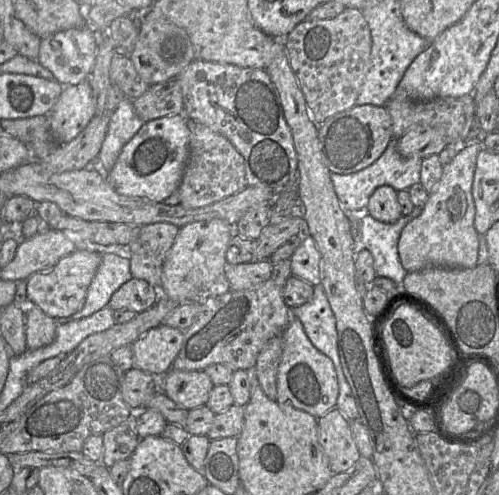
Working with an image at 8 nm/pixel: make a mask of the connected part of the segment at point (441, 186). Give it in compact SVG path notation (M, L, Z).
M482 138L480 142L471 145L460 145L456 157L443 167L442 177L433 192L429 194L422 213L403 228L398 241L398 254L407 272L427 267L474 268L478 265L479 233L474 227L476 208L472 196L472 184L477 156L483 149Z

